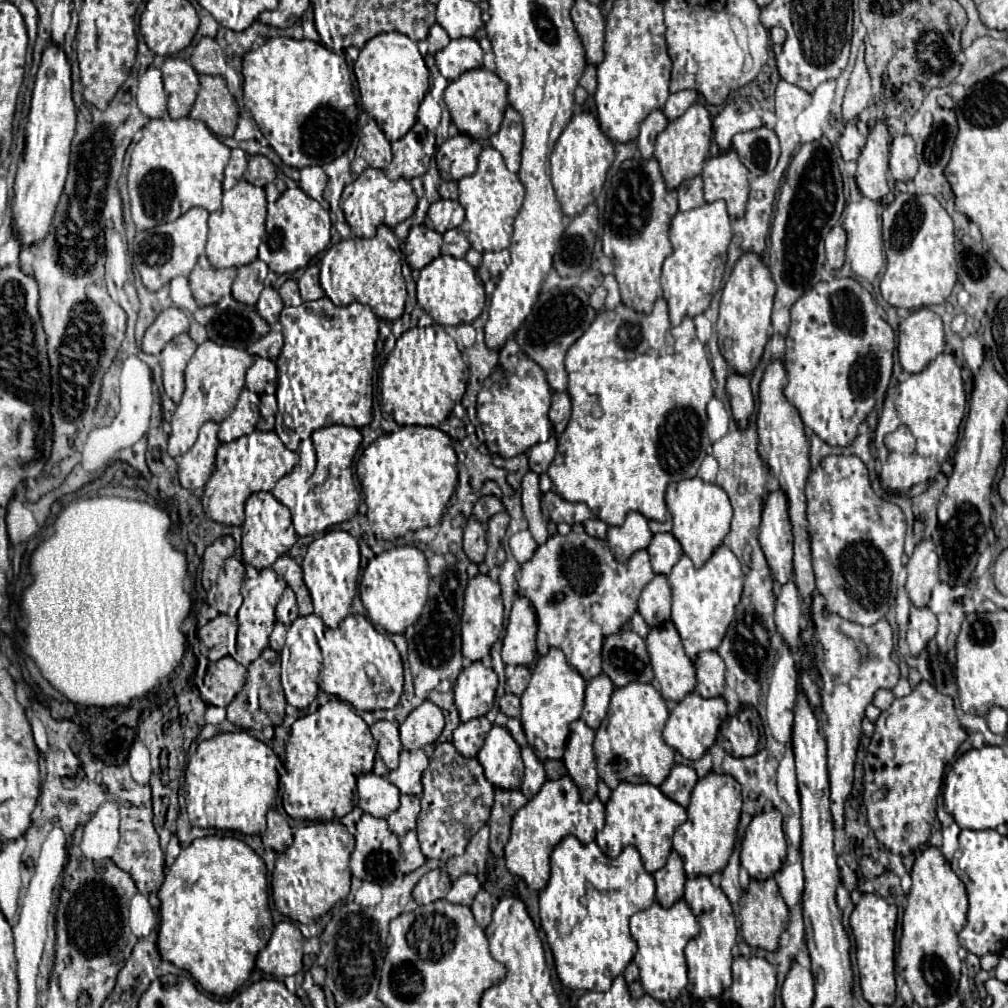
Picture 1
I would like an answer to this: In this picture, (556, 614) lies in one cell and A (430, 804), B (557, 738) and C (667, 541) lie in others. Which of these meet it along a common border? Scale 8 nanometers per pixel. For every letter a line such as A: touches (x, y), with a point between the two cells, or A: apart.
A: apart
B: touches (566, 659)
C: touches (649, 561)

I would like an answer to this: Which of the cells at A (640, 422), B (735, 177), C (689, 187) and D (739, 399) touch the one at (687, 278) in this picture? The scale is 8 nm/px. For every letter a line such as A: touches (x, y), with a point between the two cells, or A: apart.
A: touches (669, 317)
B: touches (723, 202)
C: touches (692, 208)
D: apart

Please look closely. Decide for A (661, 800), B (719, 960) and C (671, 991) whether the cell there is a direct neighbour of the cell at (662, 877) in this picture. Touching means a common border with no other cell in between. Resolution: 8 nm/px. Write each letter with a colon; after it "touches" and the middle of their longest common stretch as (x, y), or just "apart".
A: touches (664, 864)
B: touches (683, 886)
C: touches (669, 905)

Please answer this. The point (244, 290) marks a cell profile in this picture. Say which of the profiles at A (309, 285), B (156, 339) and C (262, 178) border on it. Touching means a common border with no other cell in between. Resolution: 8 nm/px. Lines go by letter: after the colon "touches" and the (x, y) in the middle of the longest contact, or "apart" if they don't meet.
A: apart
B: apart
C: apart

